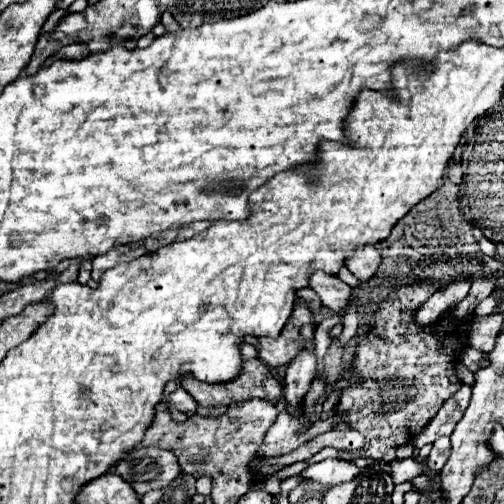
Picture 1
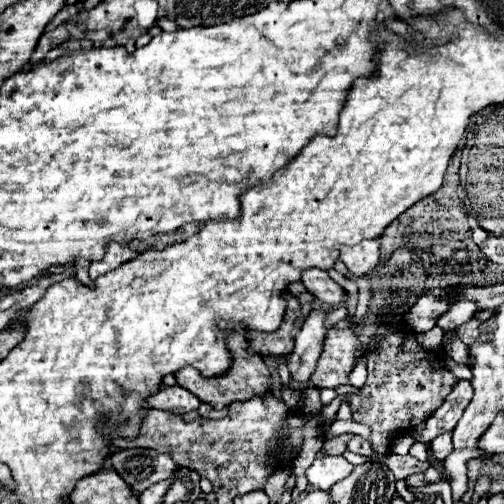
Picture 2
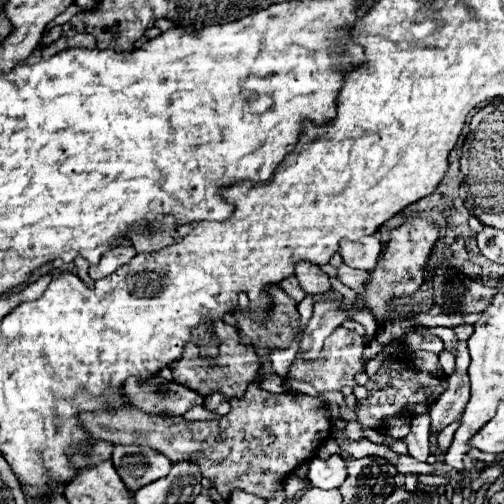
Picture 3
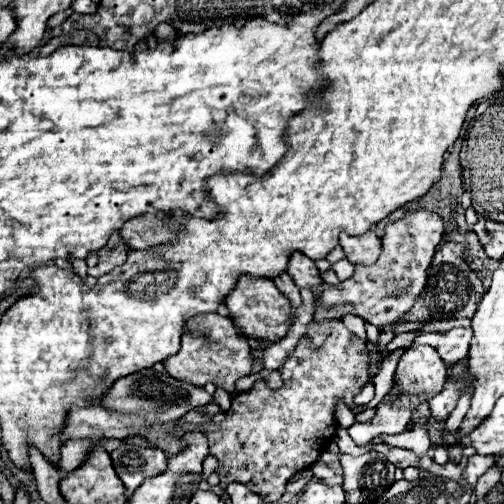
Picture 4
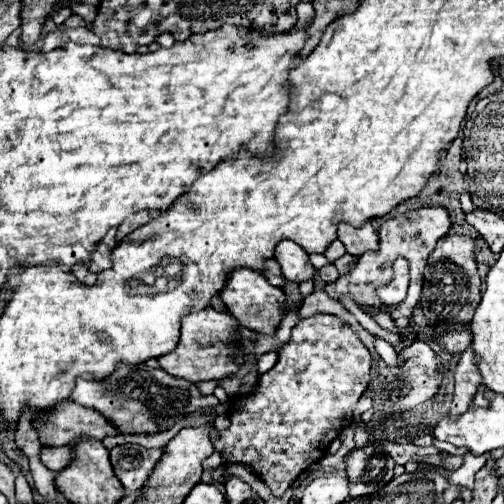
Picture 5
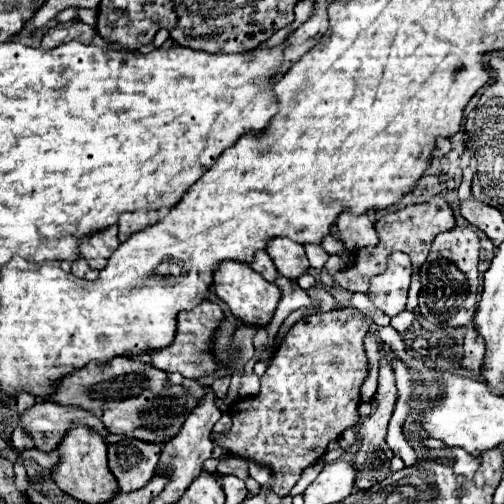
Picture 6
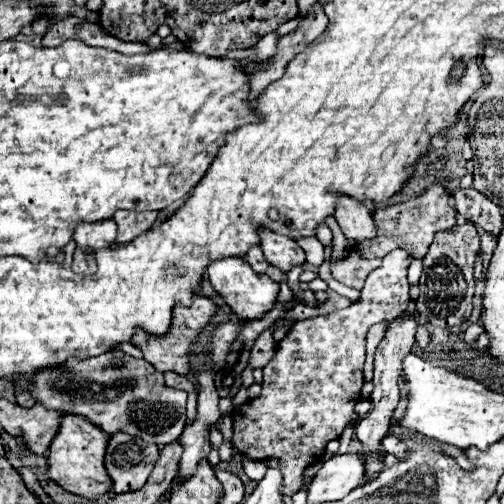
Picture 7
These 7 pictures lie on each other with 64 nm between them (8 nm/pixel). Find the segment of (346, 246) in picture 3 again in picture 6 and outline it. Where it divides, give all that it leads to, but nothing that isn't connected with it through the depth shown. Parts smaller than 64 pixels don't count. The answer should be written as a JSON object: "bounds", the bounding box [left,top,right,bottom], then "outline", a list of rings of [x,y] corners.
{"bounds":[336,212,378,250],"outline":[[[342,212],[336,220],[340,238],[348,246],[348,250],[356,250],[362,246],[372,246],[378,240],[378,234],[374,230],[374,224],[370,222],[368,214],[352,214],[352,212]]]}

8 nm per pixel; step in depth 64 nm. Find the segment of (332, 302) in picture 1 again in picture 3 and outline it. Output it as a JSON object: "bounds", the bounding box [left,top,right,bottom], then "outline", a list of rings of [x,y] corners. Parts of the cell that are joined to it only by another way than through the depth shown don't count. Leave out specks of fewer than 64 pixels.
{"bounds":[294,260,332,294],"outline":[[[306,260],[298,262],[294,272],[300,282],[300,288],[306,290],[308,294],[328,294],[332,290],[328,276],[312,262],[306,262]]]}

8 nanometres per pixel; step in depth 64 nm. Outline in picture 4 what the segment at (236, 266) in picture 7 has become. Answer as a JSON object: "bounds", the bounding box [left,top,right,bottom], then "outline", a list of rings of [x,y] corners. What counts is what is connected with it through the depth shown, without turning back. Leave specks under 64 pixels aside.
{"bounds":[226,274,290,342],"outline":[[[246,274],[240,276],[234,290],[226,296],[226,308],[242,336],[272,340],[272,342],[278,342],[280,338],[286,336],[290,300],[274,286],[274,282],[270,278],[252,278]]]}

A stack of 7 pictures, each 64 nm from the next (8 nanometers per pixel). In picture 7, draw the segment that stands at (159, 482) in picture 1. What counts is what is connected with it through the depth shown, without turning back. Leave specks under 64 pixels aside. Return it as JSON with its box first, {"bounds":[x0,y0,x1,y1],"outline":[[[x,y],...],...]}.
{"bounds":[104,432,158,494],"outline":[[[116,432],[110,436],[104,466],[112,478],[112,494],[124,494],[140,490],[146,484],[152,464],[156,462],[158,446],[148,444],[136,436]]]}

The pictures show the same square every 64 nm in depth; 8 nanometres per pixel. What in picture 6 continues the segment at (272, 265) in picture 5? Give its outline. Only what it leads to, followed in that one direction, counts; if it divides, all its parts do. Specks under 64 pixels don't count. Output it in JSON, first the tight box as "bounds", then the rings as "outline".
{"bounds":[250,250,278,282],"outline":[[[258,250],[258,252],[254,254],[254,262],[250,262],[250,266],[252,266],[258,274],[262,274],[266,280],[270,280],[270,282],[274,282],[276,276],[278,276],[276,266],[272,266],[270,256],[268,256],[264,250]]]}

